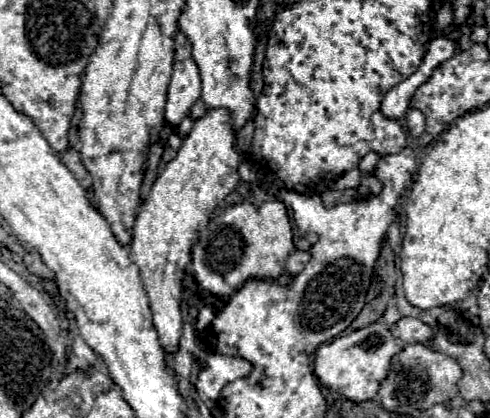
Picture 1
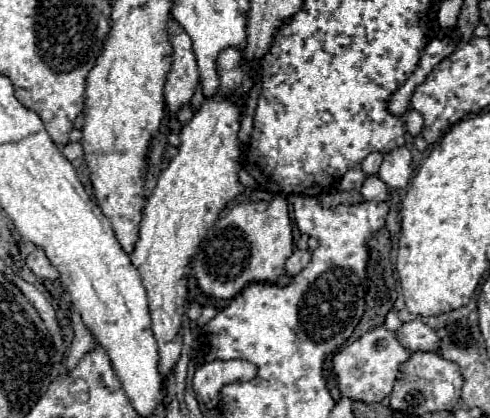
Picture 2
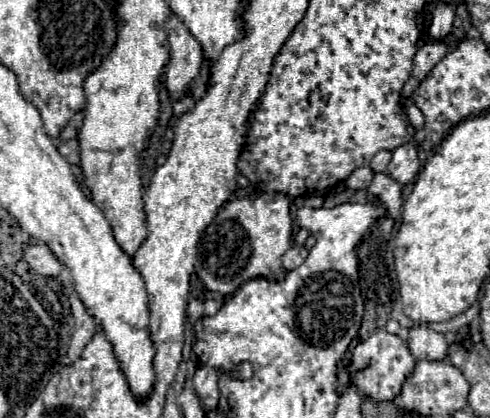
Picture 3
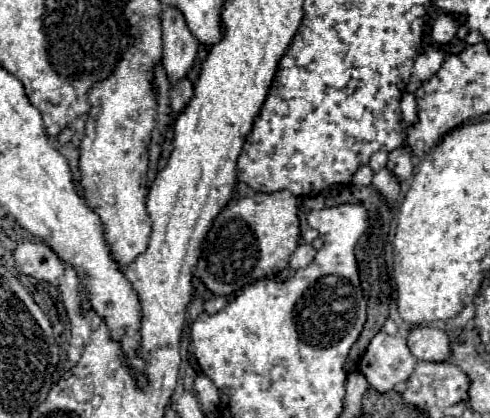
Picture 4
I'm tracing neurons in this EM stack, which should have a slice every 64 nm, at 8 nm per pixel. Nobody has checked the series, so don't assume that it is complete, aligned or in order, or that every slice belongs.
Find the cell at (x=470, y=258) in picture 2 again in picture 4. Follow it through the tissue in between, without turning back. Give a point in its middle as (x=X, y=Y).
(x=450, y=230)

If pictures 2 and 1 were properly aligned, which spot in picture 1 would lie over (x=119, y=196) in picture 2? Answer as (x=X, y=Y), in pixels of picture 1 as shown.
(x=115, y=195)

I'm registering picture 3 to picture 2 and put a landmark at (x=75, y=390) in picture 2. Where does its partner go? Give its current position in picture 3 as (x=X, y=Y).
(x=75, y=383)

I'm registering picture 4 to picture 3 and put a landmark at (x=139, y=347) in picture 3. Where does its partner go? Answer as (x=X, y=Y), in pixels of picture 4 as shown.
(x=138, y=351)

